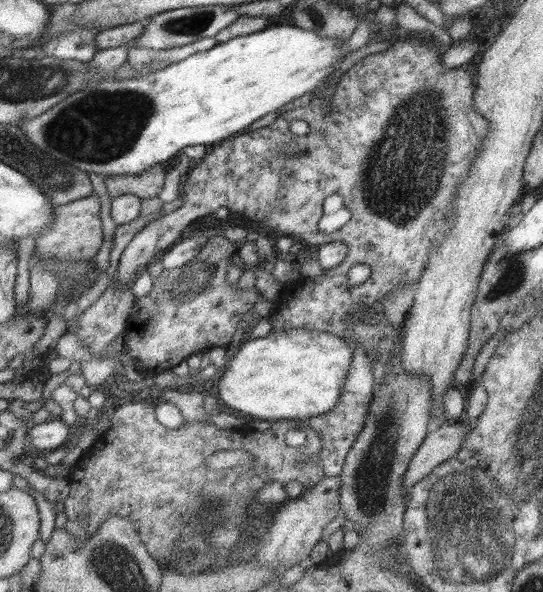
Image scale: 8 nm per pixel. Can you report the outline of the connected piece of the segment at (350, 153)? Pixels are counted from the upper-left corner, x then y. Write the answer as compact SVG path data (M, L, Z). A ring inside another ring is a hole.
M396 41L391 45L385 52L376 52L373 55L369 55L356 61L345 73L343 73L339 81L335 85L335 89L331 93L330 106L333 111L329 112L326 116L323 115L323 101L324 95L322 91L315 92L309 99L309 103L305 107L299 107L293 109L293 111L287 111L282 115L278 116L270 125L265 127L260 127L259 129L254 129L253 131L245 131L243 133L235 134L227 139L221 140L216 145L212 145L209 151L201 158L201 163L197 164L193 168L189 168L185 175L182 177L181 190L179 190L180 198L182 199L182 204L169 214L163 214L159 216L153 223L147 223L138 231L132 238L125 250L121 253L120 260L118 263L118 268L114 274L116 279L119 279L119 283L130 285L133 283L133 277L137 275L138 271L145 270L146 266L151 263L151 259L159 253L167 251L169 246L172 246L181 238L181 231L185 229L185 226L189 225L197 217L203 217L203 215L211 215L219 207L227 207L230 211L236 211L237 213L243 212L245 217L252 219L253 221L259 221L261 225L273 229L273 231L279 231L279 233L284 233L275 242L276 252L288 253L289 248L293 244L294 240L299 240L300 243L304 244L324 244L330 241L340 241L347 246L347 255L341 263L337 264L331 269L324 270L324 273L317 276L302 276L299 275L295 280L288 283L284 282L282 288L280 289L280 296L277 301L273 301L274 309L268 315L271 324L270 333L277 333L279 331L287 331L288 329L311 329L315 331L322 331L329 335L334 335L338 339L342 339L343 343L350 349L351 361L348 370L346 371L344 382L342 385L342 390L340 391L339 397L335 402L335 405L327 411L320 413L319 415L311 416L309 420L309 425L313 431L316 431L320 435L320 447L318 453L318 459L323 471L324 477L337 477L341 474L342 466L347 455L347 451L351 449L351 444L357 437L359 431L364 424L364 419L368 414L368 405L372 398L372 392L374 391L373 386L376 382L376 371L374 370L373 358L367 350L364 350L361 346L358 346L357 341L355 341L352 331L346 326L344 319L362 303L366 307L372 307L372 311L382 311L382 301L388 293L395 291L401 285L407 285L408 283L415 284L420 275L423 273L423 268L425 267L425 262L427 262L427 256L431 252L432 247L436 243L440 243L445 235L448 234L454 219L448 214L448 203L452 200L452 195L454 195L456 187L467 177L469 168L477 155L478 149L480 148L480 143L484 135L488 132L487 119L483 119L481 115L477 115L477 111L473 109L474 101L474 89L476 88L476 82L473 81L473 73L465 67L465 64L459 67L446 68L440 64L440 47L433 41L429 43L423 43L423 41ZM301 120L304 121L310 128L309 132L303 136L296 136L289 132L289 124L291 121ZM271 168L277 169L277 181L273 183L273 173L271 173ZM331 193L337 193L343 197L343 203L345 207L350 211L350 220L342 225L337 231L331 233L323 233L318 230L318 221L322 216L322 201L323 197L331 195ZM361 264L370 267L370 275L366 278L363 283L359 285L349 285L347 280L347 270L355 265Z

